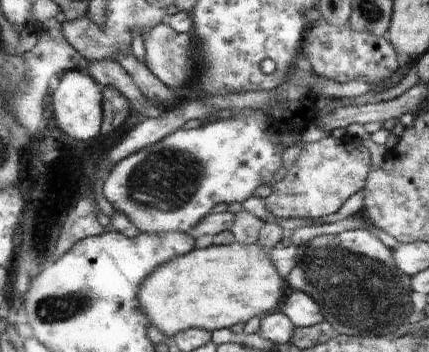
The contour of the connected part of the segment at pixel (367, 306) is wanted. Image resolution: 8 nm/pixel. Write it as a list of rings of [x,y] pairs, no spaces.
[[[366,230],[323,234],[301,244],[299,263],[289,271],[287,285],[309,295],[338,334],[385,336],[400,331],[413,312],[411,276],[394,264],[393,252]]]

